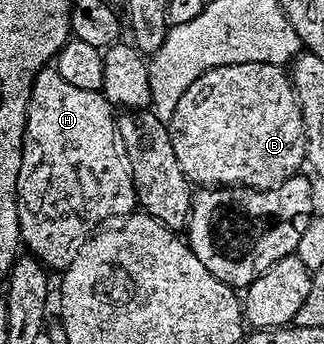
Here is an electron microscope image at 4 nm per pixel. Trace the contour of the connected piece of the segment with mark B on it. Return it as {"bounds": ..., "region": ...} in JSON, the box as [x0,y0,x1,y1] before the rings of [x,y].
{"bounds":[166,61,306,189],"region":[[[267,61],[221,65],[201,73],[188,91],[180,95],[180,103],[176,103],[166,122],[166,130],[172,139],[172,151],[176,151],[180,162],[180,171],[198,187],[245,185],[252,189],[273,189],[295,176],[306,161],[306,128],[291,74],[283,66]]]}

